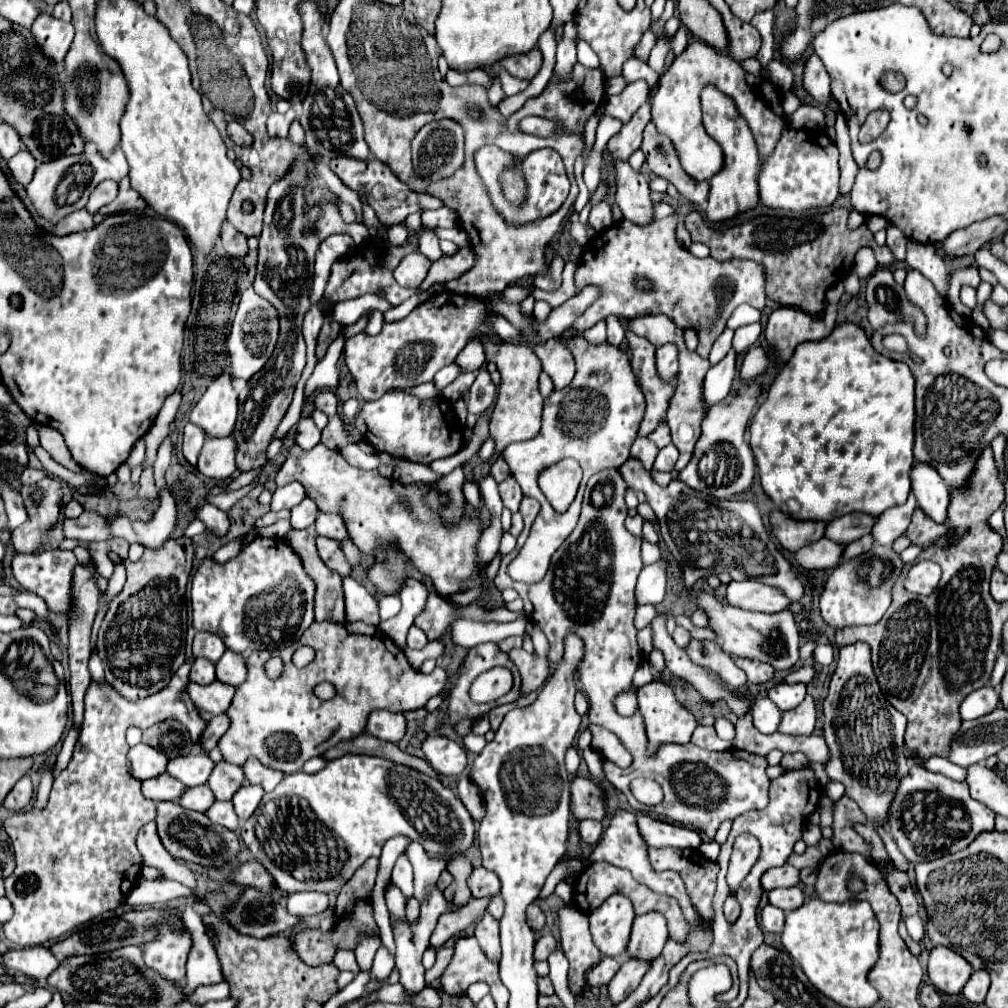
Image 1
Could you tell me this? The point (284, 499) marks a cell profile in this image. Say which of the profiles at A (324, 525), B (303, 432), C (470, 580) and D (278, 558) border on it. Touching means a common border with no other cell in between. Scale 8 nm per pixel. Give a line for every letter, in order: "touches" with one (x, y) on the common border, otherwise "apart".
A: apart
B: apart
C: touches (295, 481)
D: apart

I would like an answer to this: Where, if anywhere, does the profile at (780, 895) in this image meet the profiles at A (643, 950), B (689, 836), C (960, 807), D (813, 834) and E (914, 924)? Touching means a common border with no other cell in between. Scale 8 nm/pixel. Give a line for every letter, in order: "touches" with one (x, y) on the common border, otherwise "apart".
A: apart
B: apart
C: apart
D: apart
E: apart

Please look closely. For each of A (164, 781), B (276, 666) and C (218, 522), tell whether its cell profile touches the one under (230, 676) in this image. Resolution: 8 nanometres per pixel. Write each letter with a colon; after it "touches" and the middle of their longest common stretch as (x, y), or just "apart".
A: apart
B: apart
C: apart

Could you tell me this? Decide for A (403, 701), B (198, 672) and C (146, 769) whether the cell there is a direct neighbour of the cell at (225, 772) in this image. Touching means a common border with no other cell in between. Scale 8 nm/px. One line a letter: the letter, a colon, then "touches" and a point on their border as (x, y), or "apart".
A: touches (231, 763)
B: apart
C: apart

